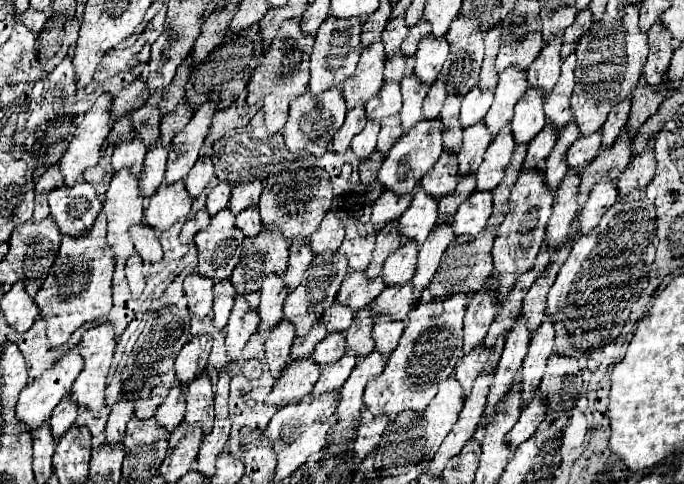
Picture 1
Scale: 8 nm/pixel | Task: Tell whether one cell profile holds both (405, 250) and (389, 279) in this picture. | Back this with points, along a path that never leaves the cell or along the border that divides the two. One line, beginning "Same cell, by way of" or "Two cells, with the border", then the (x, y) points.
Same cell, by way of (409, 259)

